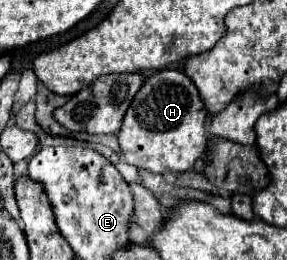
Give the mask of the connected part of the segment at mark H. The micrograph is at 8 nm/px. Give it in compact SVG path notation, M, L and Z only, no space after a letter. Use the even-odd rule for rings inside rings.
M162 69L146 79L130 111L126 111L118 141L124 161L152 173L184 173L204 155L208 109L194 85L194 81L176 69Z

